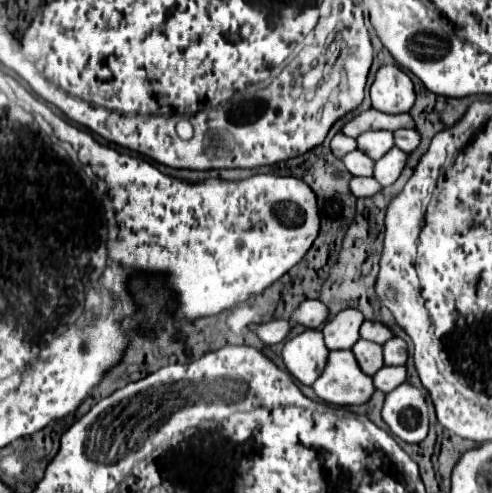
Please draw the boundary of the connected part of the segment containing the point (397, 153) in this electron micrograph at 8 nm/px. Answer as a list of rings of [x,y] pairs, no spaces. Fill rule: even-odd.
[[[392,147],[392,151],[388,151],[388,155],[384,155],[382,159],[376,161],[374,179],[378,179],[378,183],[382,187],[392,185],[400,177],[402,169],[406,167],[406,161],[408,161],[408,153],[400,151],[398,147]]]

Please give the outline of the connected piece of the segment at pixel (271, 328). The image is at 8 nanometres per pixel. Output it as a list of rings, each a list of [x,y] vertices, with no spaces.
[[[270,321],[270,323],[264,323],[264,325],[252,325],[250,327],[266,345],[274,345],[274,343],[280,343],[284,341],[284,337],[288,335],[290,331],[290,323],[288,321]]]

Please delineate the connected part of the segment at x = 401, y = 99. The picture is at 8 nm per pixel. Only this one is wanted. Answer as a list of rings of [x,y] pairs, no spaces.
[[[384,65],[378,69],[370,87],[372,107],[382,113],[408,113],[414,105],[414,85],[410,77],[396,65]]]

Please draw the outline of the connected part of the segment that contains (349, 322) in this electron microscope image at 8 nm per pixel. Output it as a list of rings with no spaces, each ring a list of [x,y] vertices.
[[[358,309],[340,311],[334,319],[330,319],[322,333],[326,347],[332,349],[352,349],[354,343],[360,339],[360,325],[364,323],[364,315]]]

